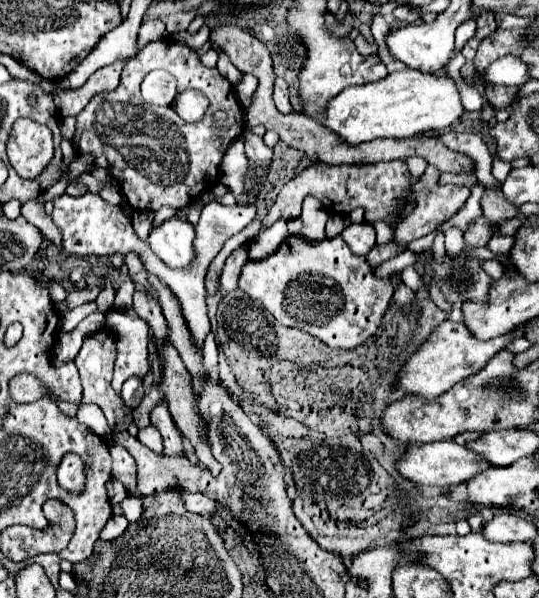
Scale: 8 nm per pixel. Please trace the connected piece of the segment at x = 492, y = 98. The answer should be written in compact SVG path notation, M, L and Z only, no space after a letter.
M498 87L498 89L484 89L484 97L490 101L490 105L494 105L496 109L508 105L512 101L512 97L516 95L518 89L506 89L506 87Z

